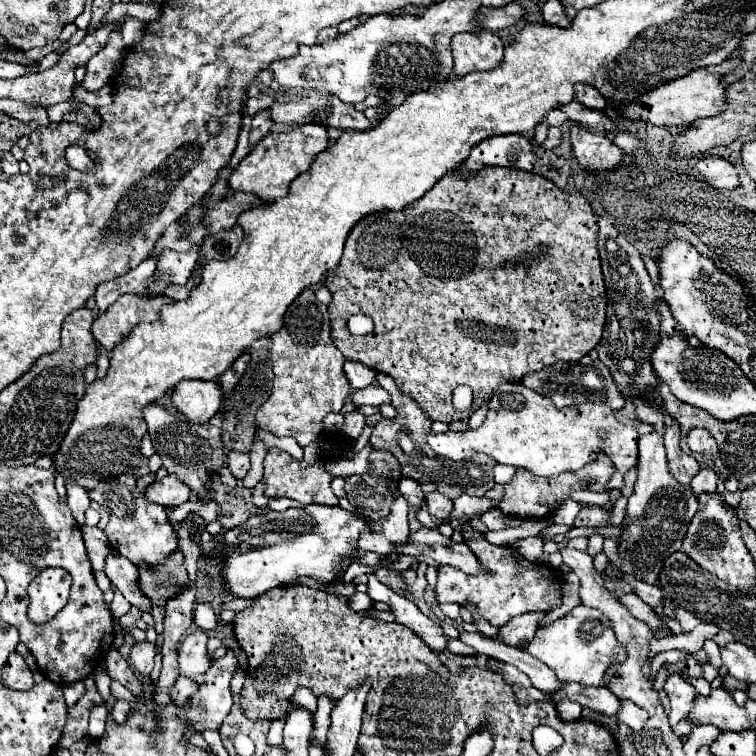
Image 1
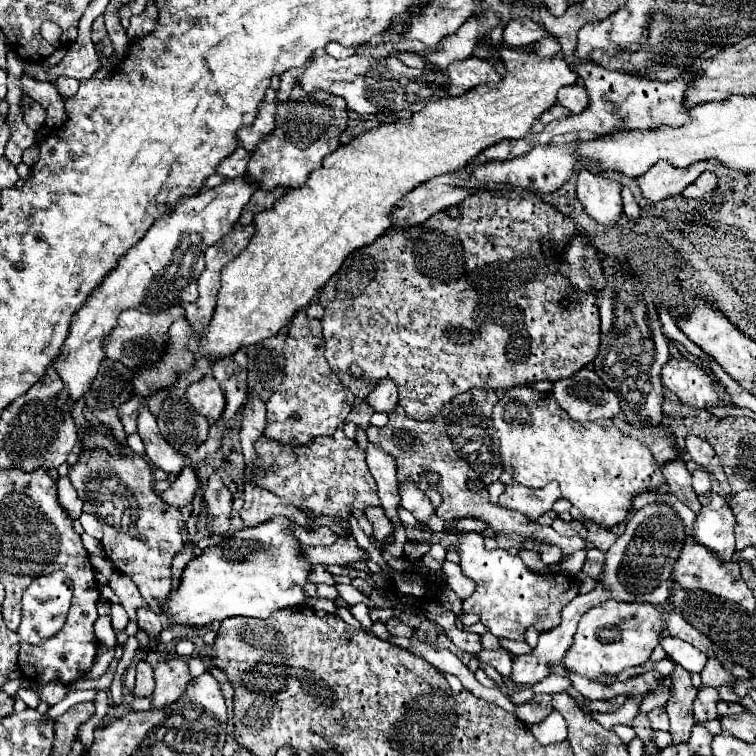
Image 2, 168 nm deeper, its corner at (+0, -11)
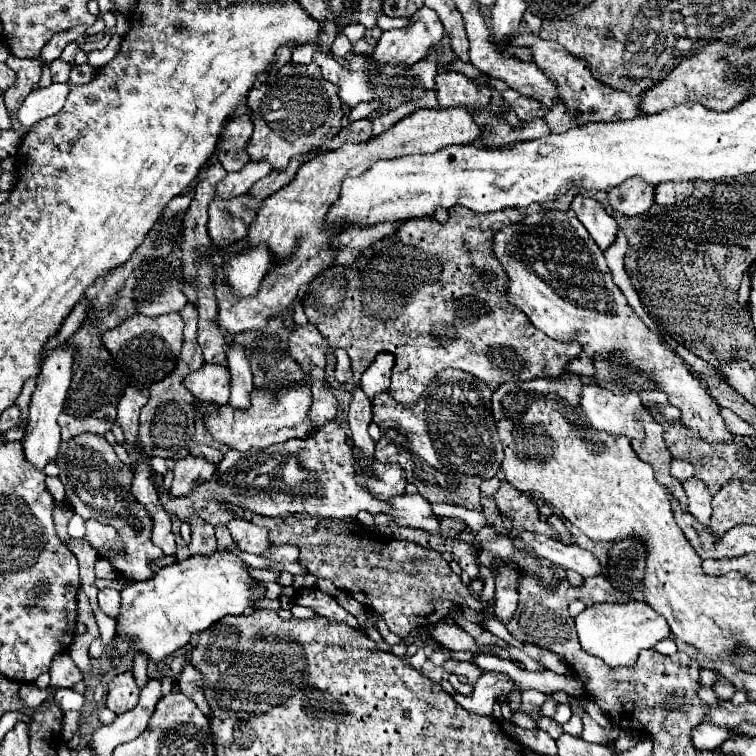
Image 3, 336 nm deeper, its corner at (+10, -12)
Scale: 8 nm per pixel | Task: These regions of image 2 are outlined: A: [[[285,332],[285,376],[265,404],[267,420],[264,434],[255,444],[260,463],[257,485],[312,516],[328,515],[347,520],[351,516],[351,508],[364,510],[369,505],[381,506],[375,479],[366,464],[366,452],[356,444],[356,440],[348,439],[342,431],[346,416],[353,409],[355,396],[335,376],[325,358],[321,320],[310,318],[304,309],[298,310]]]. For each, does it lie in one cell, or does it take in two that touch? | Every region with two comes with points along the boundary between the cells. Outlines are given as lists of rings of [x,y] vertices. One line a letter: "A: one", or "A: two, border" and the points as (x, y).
A: two, border (341, 427), (332, 434), (317, 436), (298, 448), (262, 436)

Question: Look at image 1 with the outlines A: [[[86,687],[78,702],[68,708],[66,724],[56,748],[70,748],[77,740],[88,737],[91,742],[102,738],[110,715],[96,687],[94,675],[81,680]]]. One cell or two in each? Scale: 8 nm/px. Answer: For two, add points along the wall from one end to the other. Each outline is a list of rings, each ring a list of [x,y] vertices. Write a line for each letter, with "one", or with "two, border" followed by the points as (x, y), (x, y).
A: two, border (103, 704), (96, 705), (89, 712), (87, 735)

